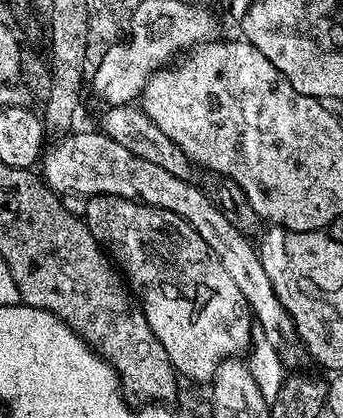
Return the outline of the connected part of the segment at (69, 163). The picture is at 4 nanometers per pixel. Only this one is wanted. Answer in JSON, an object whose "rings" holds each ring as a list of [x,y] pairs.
{"rings":[[[100,129],[94,131],[74,130],[72,133],[58,138],[53,148],[44,152],[39,163],[39,174],[42,180],[52,191],[62,197],[68,195],[81,195],[80,197],[92,197],[95,195],[115,195],[124,199],[135,199],[139,203],[146,203],[149,207],[167,209],[195,229],[203,241],[211,249],[211,253],[227,269],[227,274],[235,281],[239,293],[249,302],[249,309],[253,313],[256,326],[265,330],[265,339],[277,350],[277,355],[289,366],[289,369],[297,369],[301,358],[306,358],[305,344],[297,336],[295,325],[283,309],[279,297],[275,295],[275,289],[271,289],[271,280],[263,269],[263,263],[255,246],[254,240],[244,235],[215,205],[205,196],[196,182],[180,179],[172,173],[167,173],[160,165],[152,161],[143,161],[143,157],[135,157],[131,149],[123,149],[119,141],[111,141],[105,132]]]}

